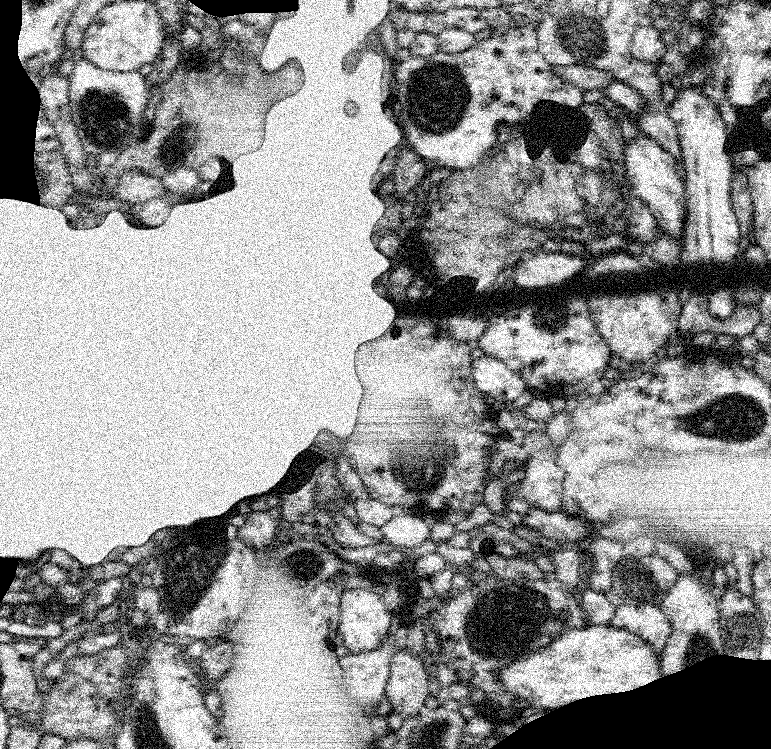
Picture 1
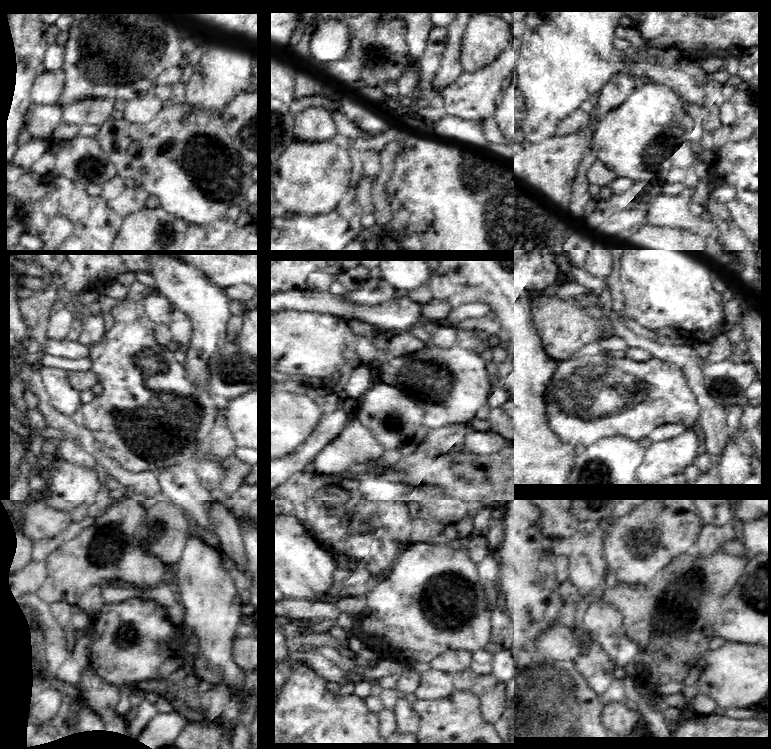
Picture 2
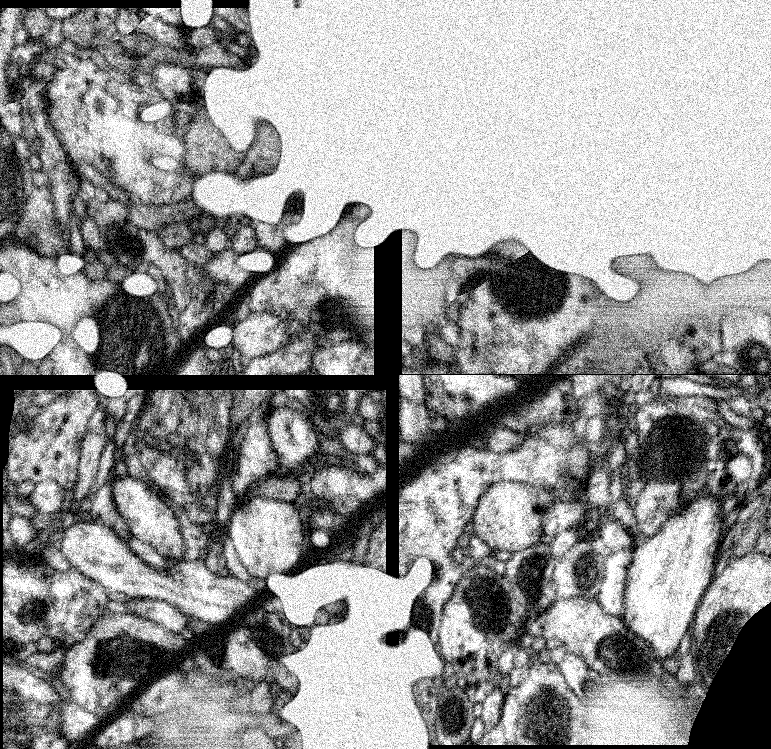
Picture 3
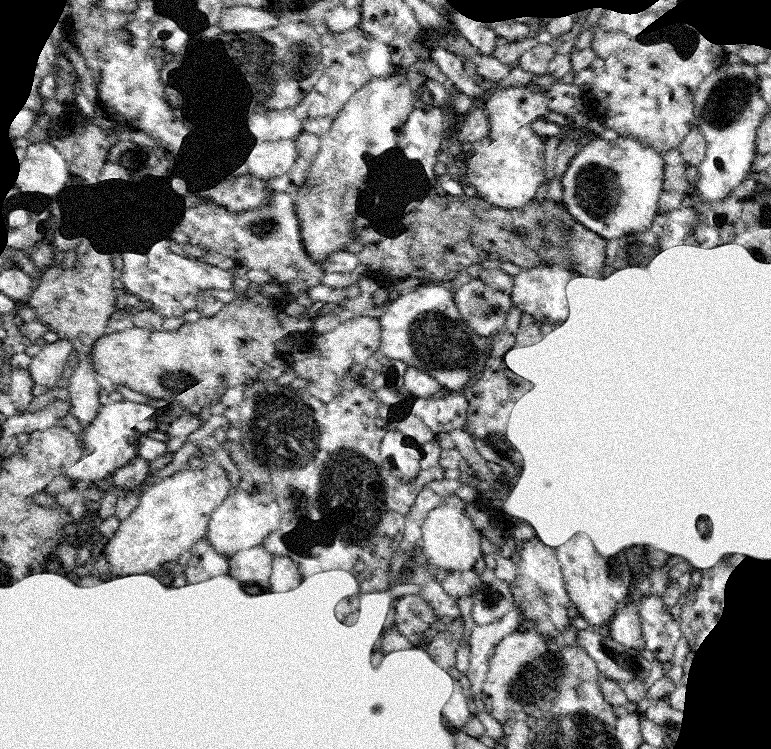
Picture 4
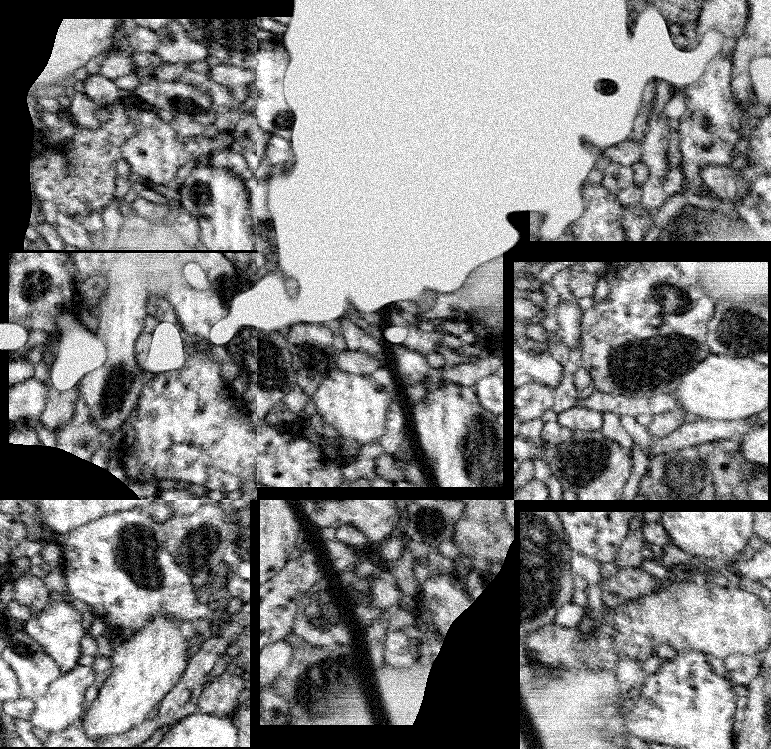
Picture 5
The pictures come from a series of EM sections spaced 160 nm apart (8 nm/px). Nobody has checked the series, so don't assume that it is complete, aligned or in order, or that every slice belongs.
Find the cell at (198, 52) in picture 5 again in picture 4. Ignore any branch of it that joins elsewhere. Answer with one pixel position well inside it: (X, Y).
(628, 729)

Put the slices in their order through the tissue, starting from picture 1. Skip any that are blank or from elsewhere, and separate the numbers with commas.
1, 3, 2, 5, 4

